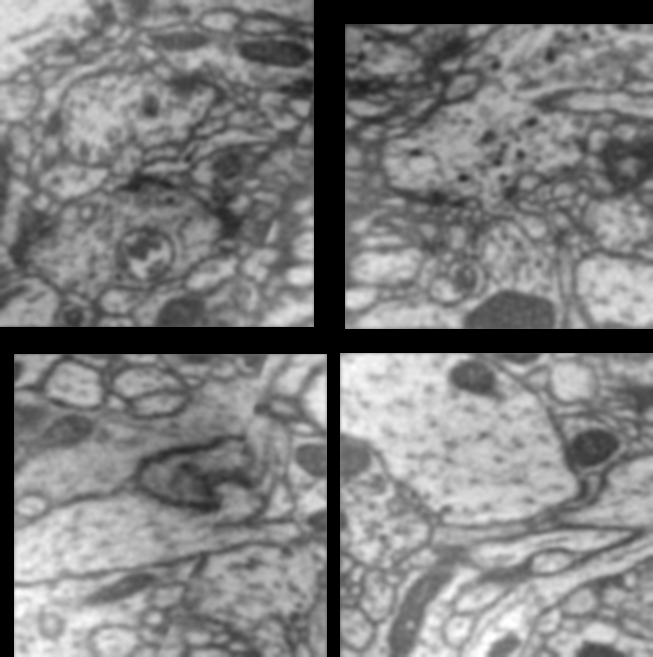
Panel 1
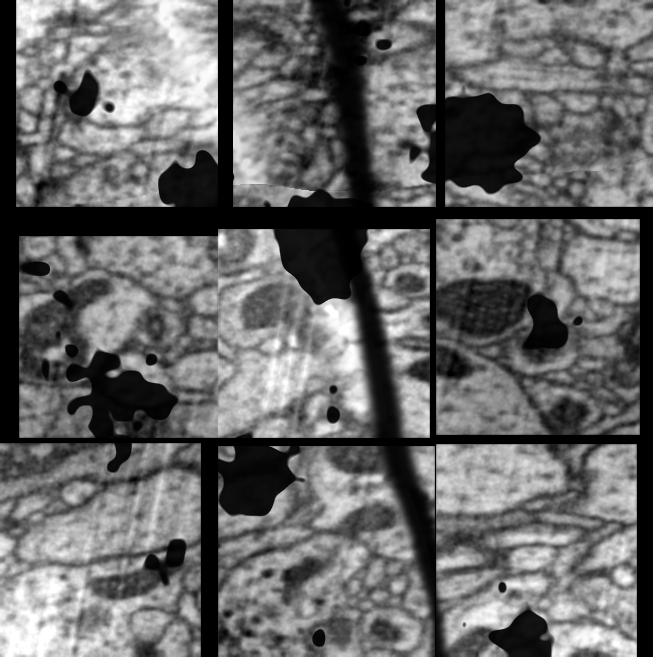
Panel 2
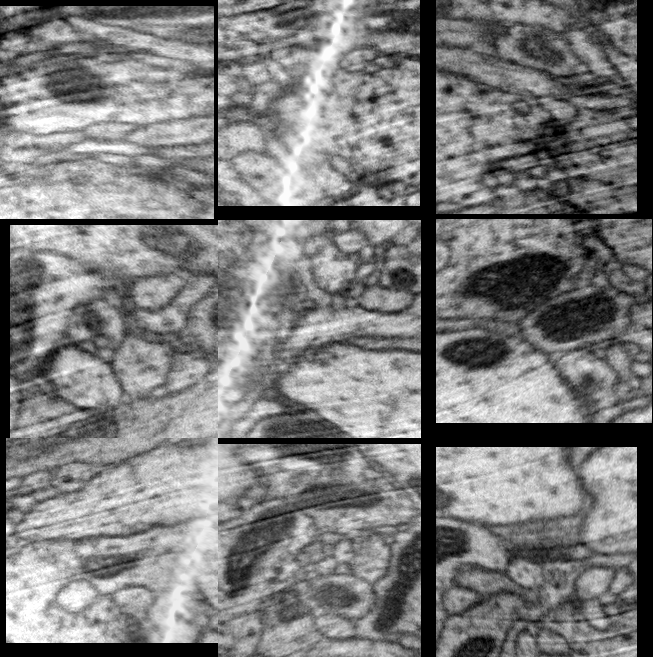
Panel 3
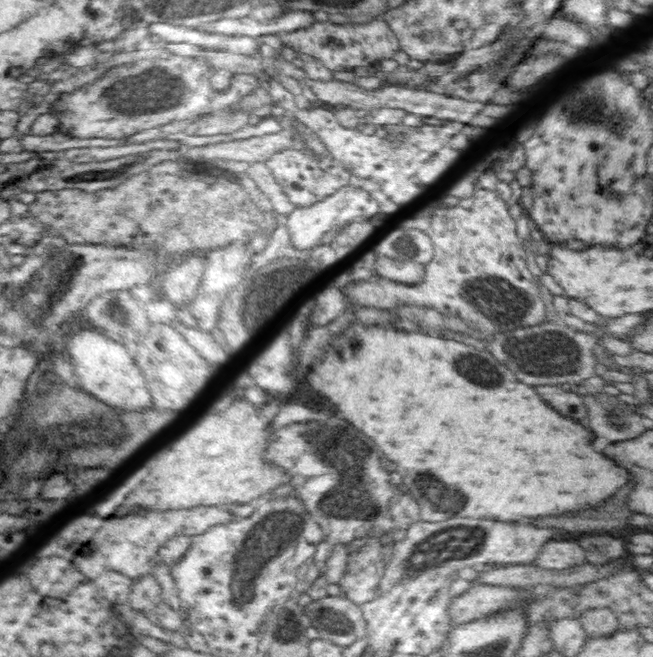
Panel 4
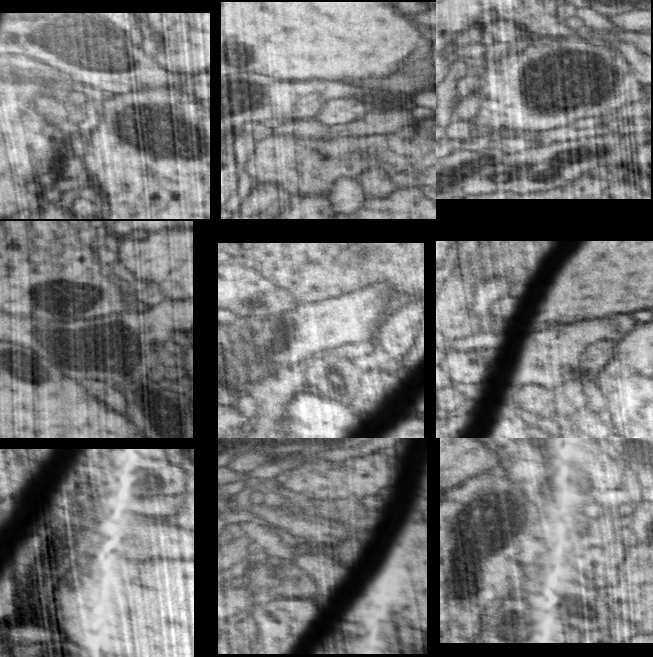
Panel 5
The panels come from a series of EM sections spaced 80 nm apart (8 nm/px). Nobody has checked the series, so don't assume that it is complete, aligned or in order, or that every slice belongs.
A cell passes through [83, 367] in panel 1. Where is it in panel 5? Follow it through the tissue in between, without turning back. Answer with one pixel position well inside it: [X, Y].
[332, 434]

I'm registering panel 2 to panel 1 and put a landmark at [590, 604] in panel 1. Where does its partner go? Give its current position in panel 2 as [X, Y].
[577, 604]

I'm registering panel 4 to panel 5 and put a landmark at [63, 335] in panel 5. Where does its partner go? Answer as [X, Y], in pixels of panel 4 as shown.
[514, 341]

